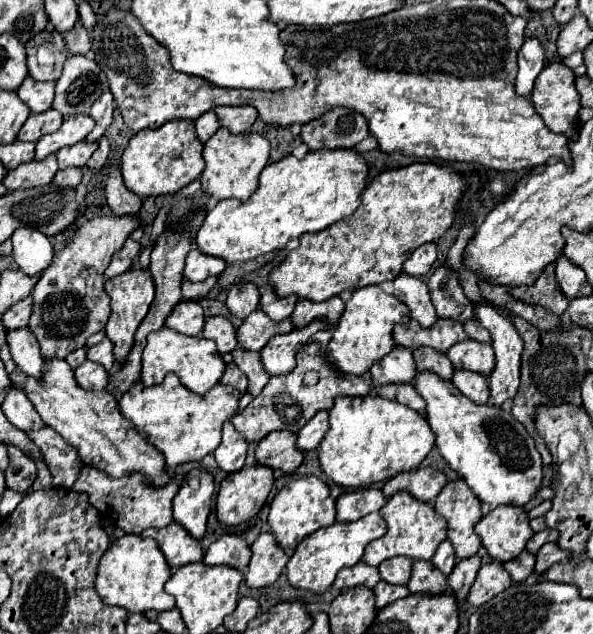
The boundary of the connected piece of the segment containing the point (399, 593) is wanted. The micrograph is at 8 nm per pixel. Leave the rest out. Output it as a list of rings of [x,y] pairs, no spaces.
[[[379,581],[379,585],[373,589],[377,597],[377,609],[383,609],[389,603],[395,603],[397,599],[403,599],[409,595],[409,589],[405,585],[391,585],[385,581]]]

